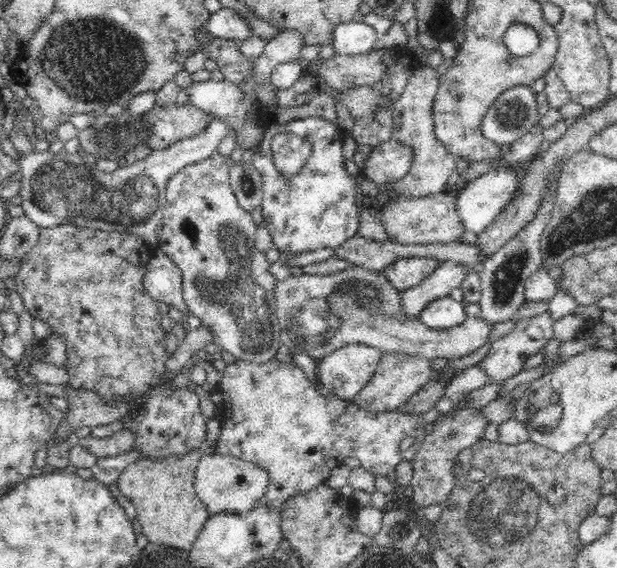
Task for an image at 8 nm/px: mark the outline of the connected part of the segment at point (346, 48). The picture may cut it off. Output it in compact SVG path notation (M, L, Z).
M351 20L335 27L332 45L337 54L359 55L371 51L377 40L378 33L371 25Z

